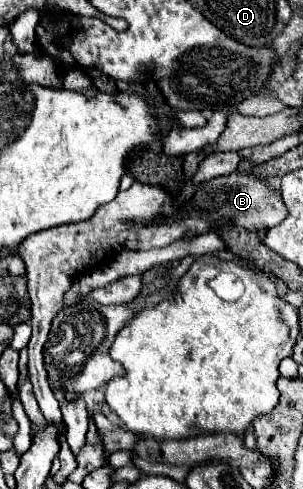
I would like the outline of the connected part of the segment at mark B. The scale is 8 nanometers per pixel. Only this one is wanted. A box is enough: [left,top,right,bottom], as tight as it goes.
[19,170,287,422]

